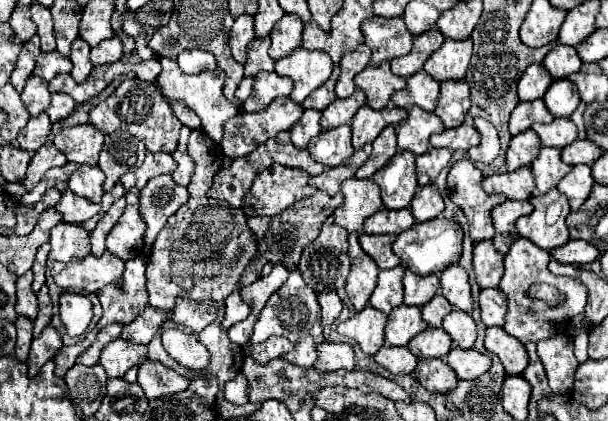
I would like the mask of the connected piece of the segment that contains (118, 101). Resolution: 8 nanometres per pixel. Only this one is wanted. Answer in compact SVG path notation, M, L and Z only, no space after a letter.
M138 78L124 80L104 102L94 106L90 110L90 122L104 136L108 136L108 134L112 134L116 130L126 130L132 136L136 136L138 140L142 140L148 150L152 150L152 152L168 152L168 154L172 154L176 150L178 132L182 128L182 124L174 116L170 104L158 92L158 86L154 82L142 82Z

